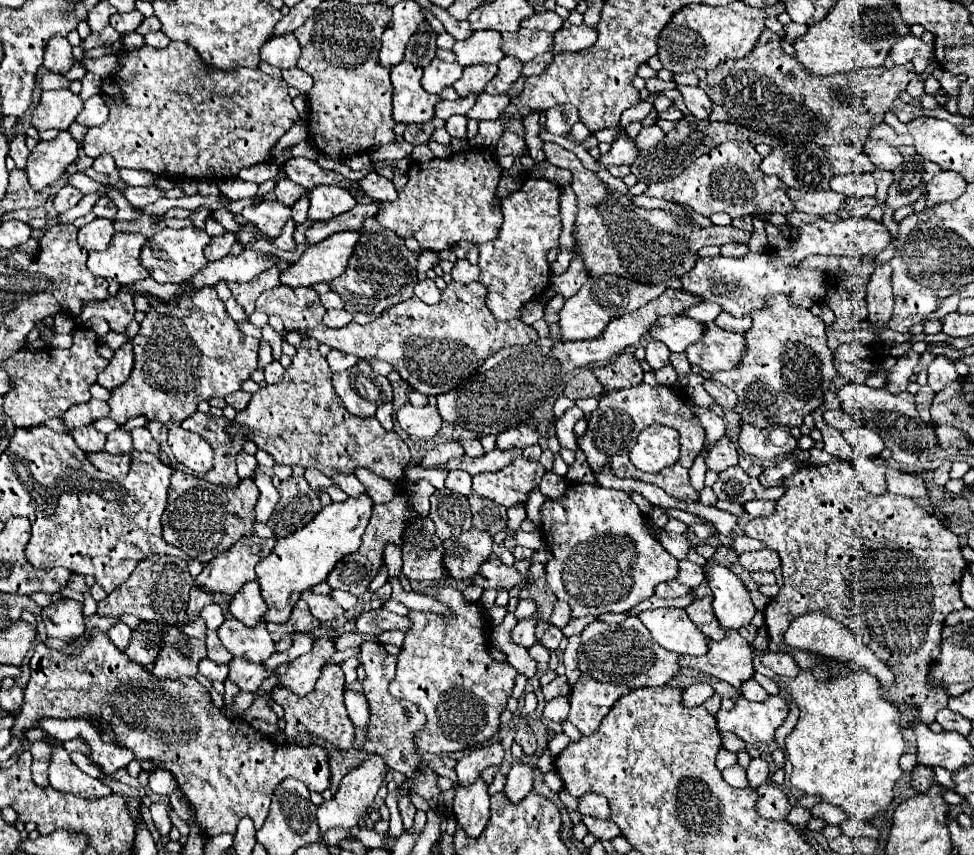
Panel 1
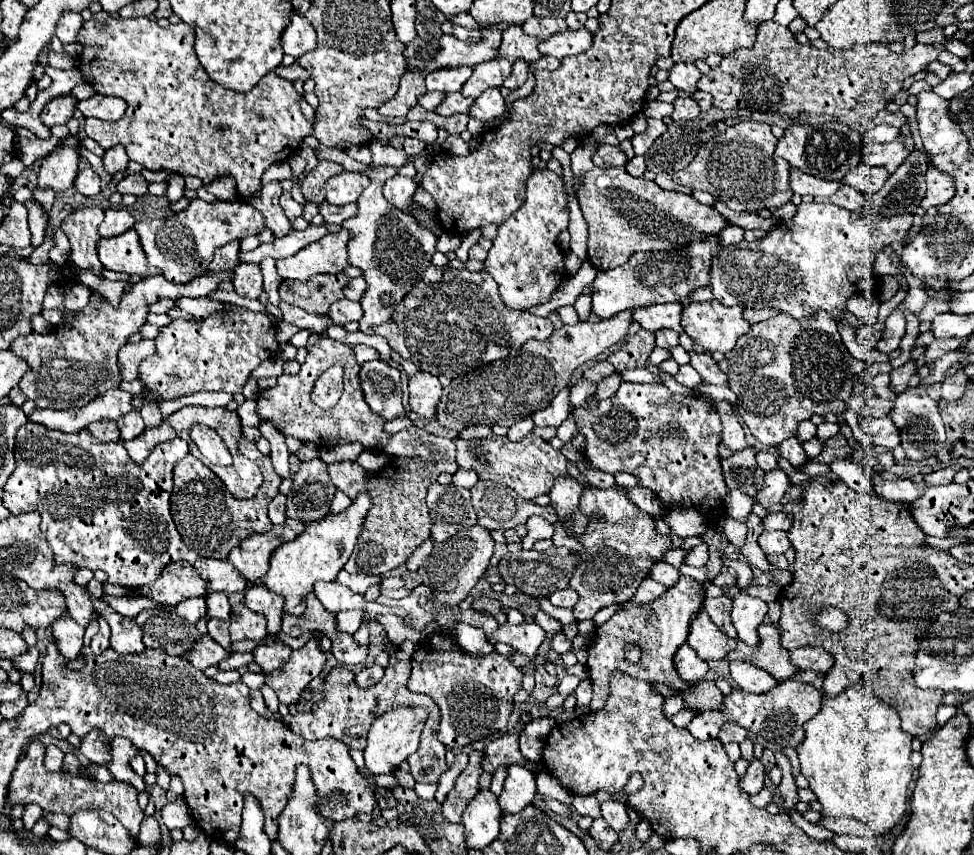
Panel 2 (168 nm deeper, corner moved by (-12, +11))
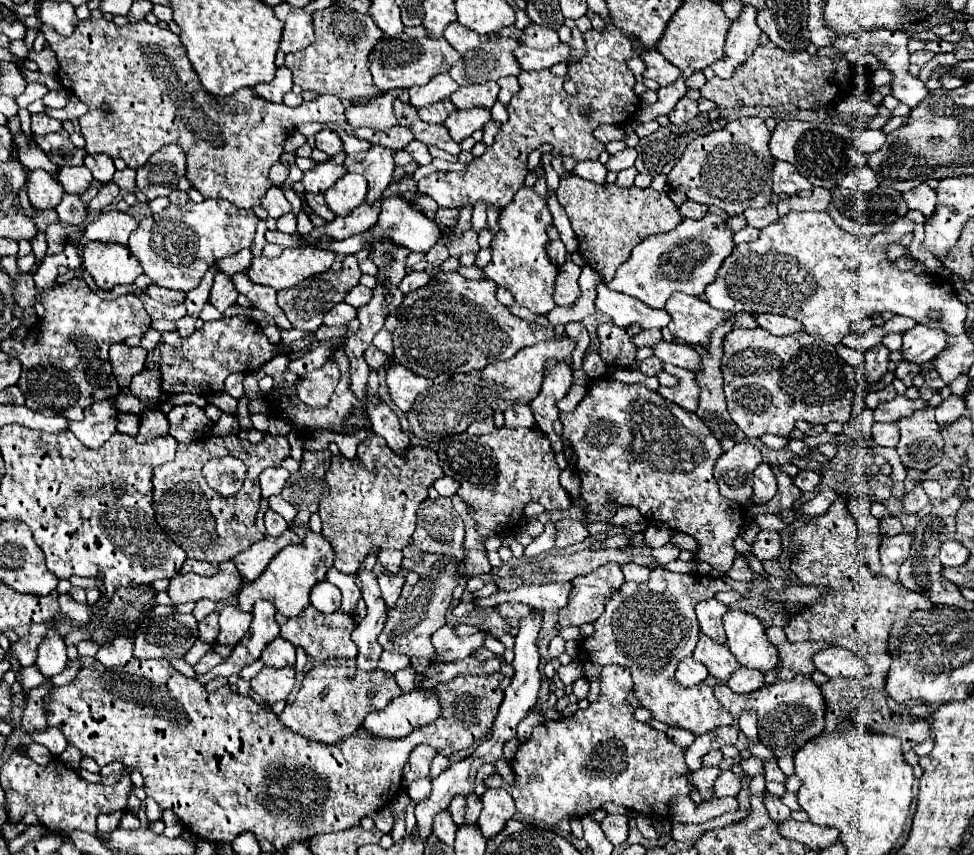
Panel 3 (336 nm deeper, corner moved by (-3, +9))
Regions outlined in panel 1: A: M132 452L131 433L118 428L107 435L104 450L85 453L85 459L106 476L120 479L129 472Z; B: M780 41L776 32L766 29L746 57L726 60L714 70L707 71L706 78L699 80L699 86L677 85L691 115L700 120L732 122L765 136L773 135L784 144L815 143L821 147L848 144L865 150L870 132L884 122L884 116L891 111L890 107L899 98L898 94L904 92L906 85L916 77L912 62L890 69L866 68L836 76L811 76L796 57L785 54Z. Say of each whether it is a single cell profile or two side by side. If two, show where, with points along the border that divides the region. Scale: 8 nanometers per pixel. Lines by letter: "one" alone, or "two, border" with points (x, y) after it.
A: two, border (103, 450), (113, 454), (130, 453)
B: two, border (699, 86), (710, 101), (709, 119)

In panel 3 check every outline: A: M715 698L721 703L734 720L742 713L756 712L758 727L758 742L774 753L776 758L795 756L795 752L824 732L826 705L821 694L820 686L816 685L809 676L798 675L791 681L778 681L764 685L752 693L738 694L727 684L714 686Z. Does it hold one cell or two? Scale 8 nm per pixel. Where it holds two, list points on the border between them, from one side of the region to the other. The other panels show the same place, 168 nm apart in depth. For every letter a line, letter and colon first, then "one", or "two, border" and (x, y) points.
A: one

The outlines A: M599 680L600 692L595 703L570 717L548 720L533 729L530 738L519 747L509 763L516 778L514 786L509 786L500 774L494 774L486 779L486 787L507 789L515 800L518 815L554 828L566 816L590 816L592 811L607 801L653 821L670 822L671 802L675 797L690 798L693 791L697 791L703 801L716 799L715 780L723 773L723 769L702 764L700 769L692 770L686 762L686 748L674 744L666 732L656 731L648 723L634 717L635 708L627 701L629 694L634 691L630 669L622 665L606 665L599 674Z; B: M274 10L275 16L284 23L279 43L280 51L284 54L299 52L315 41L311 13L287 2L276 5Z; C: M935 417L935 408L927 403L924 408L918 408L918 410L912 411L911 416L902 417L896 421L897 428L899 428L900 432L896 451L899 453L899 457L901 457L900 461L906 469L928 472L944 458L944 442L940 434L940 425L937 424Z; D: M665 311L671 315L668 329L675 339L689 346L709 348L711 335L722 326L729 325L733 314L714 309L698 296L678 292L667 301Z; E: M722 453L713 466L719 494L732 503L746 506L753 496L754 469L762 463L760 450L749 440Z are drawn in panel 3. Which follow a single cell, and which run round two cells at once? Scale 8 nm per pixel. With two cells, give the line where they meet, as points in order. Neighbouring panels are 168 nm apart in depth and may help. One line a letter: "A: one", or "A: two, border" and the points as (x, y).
A: one
B: one
C: one
D: one
E: one

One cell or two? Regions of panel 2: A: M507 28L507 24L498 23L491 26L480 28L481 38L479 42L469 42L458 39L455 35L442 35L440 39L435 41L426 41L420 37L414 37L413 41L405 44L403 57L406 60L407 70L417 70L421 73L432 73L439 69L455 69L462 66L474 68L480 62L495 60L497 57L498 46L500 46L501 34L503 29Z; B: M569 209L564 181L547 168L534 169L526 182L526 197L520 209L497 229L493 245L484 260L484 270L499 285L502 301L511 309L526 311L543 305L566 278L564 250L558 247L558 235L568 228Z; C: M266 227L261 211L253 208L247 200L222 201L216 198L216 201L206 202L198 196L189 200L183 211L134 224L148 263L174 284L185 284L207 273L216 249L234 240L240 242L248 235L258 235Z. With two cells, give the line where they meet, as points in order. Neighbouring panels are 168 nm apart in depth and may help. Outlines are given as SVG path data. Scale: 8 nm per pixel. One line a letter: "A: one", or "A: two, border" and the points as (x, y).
A: one
B: one
C: one

